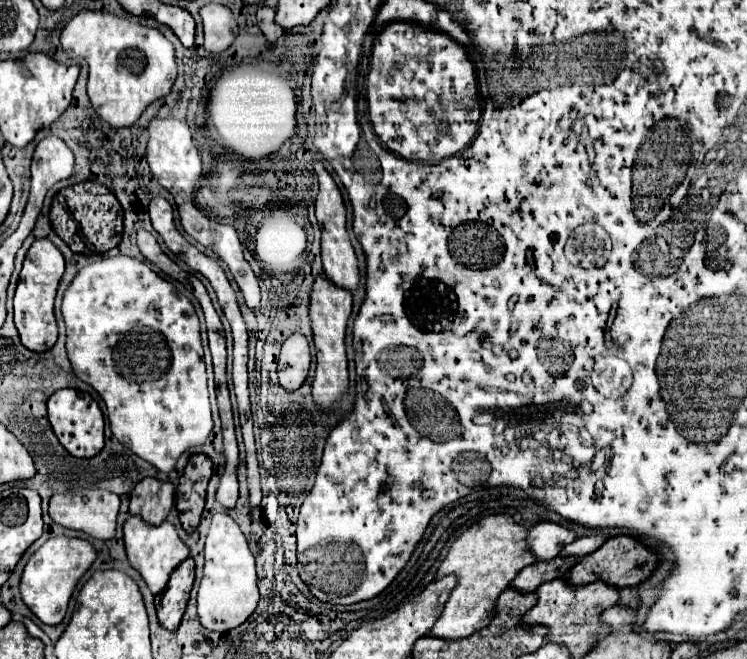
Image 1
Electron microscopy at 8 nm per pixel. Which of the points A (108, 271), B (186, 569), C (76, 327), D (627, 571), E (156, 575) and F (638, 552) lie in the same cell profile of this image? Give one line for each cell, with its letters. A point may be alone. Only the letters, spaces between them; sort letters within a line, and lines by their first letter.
A C
B
D F
E

